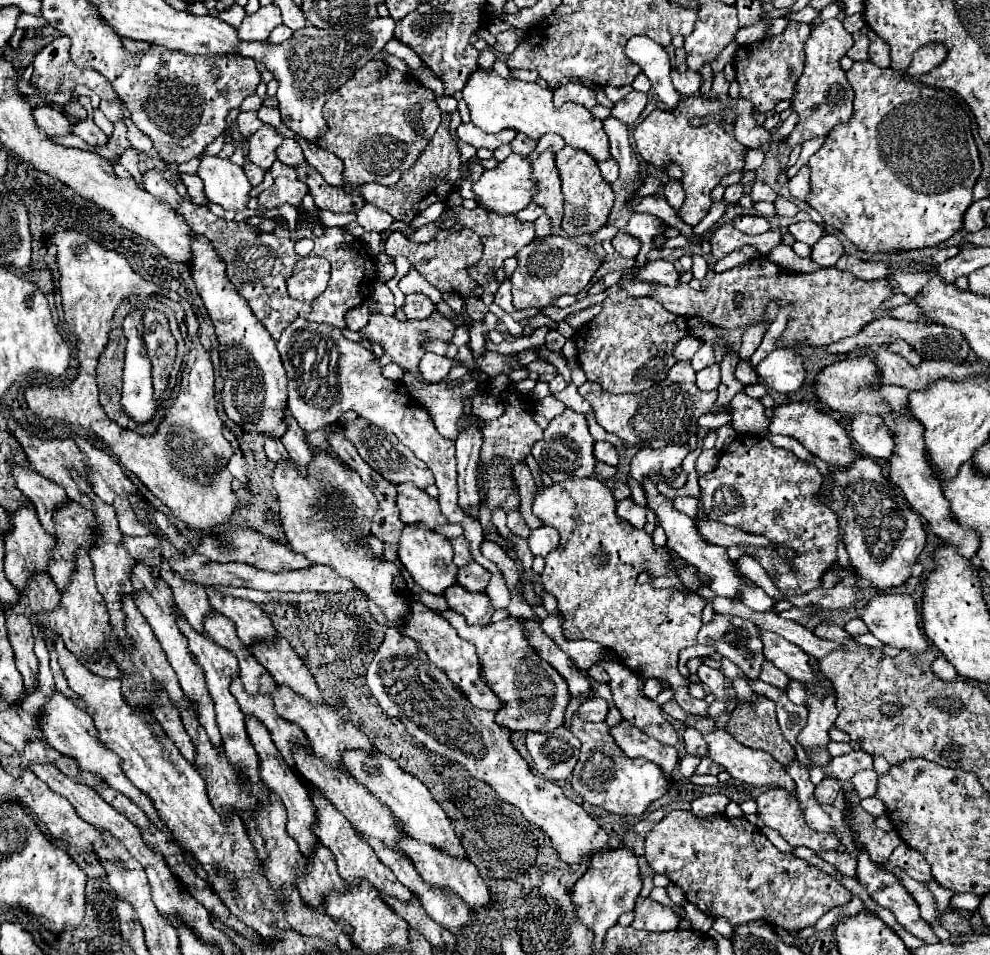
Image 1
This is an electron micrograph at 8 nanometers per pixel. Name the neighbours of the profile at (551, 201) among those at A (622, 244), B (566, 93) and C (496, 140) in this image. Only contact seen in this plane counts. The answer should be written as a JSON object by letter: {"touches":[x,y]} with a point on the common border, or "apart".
{"A":"apart","B":"apart","C":"apart"}

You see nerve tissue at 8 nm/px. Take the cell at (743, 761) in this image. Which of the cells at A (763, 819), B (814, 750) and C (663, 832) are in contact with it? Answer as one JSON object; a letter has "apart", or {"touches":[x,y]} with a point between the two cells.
{"A":{"touches":[783,789]},"B":"apart","C":"apart"}

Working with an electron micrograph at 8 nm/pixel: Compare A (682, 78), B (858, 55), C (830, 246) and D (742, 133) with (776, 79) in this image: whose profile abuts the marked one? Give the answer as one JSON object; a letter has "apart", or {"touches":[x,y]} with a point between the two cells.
{"A":"apart","B":"apart","C":"apart","D":{"touches":[750,101]}}

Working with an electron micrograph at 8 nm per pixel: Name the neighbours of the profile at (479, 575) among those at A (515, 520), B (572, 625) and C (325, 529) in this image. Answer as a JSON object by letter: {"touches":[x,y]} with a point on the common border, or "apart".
{"A":"apart","B":"apart","C":"apart"}

